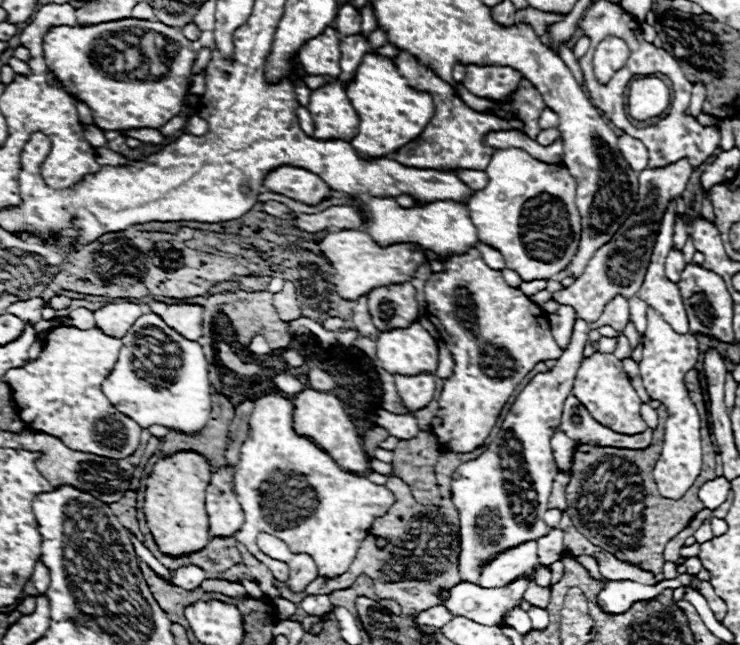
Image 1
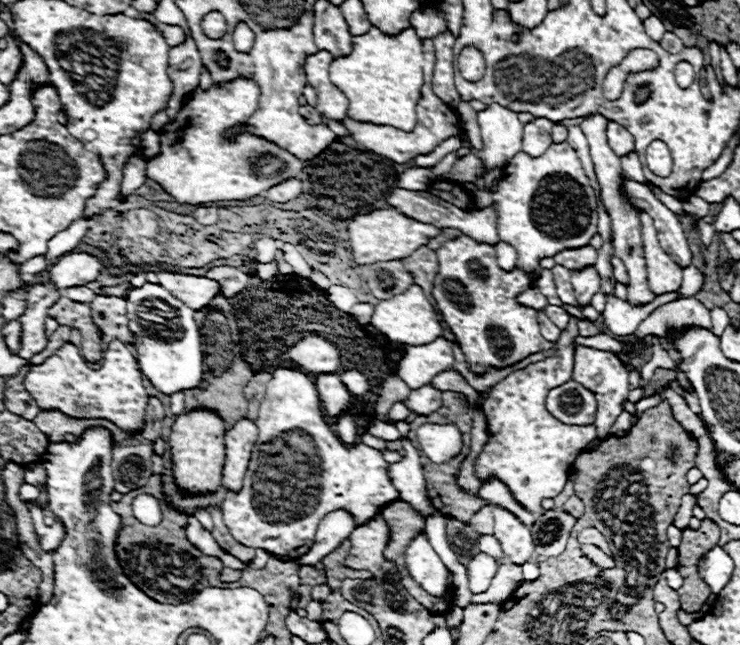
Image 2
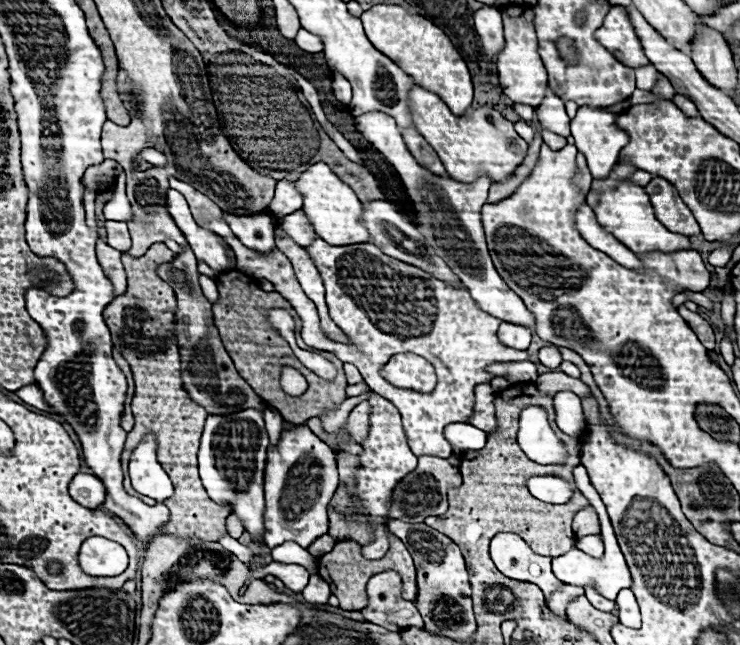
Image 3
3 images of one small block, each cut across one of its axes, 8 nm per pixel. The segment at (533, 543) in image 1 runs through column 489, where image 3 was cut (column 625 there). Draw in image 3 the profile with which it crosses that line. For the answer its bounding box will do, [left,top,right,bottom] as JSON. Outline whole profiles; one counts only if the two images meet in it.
[552,466,632,601]

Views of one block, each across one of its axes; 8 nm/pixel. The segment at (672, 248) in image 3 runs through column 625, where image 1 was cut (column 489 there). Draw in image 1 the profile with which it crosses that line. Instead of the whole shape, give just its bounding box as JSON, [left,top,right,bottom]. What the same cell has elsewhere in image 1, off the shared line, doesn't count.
[468,148,582,280]

